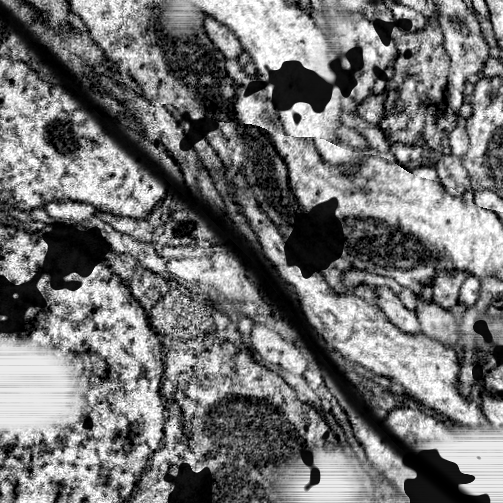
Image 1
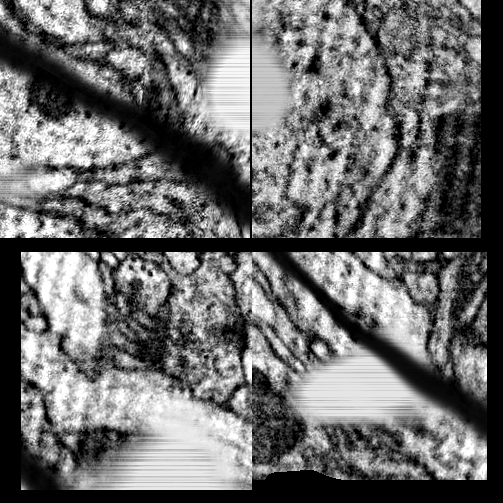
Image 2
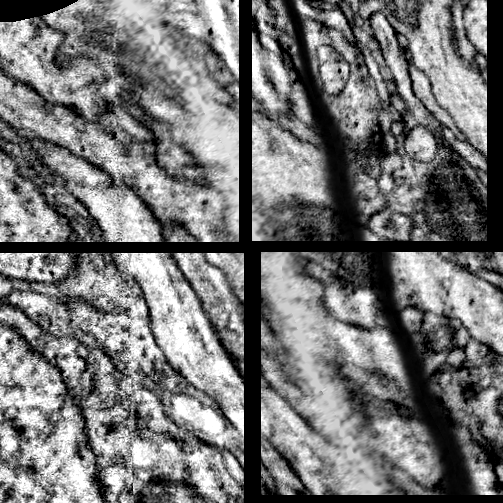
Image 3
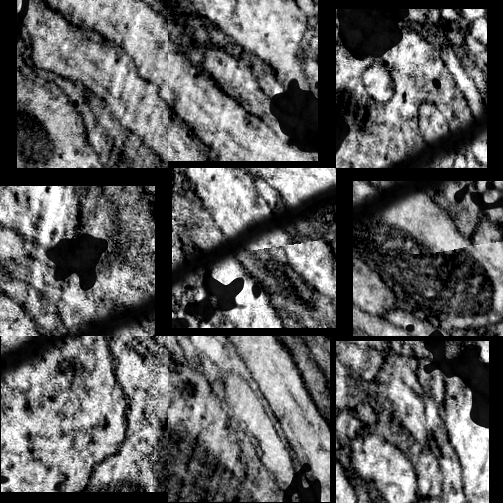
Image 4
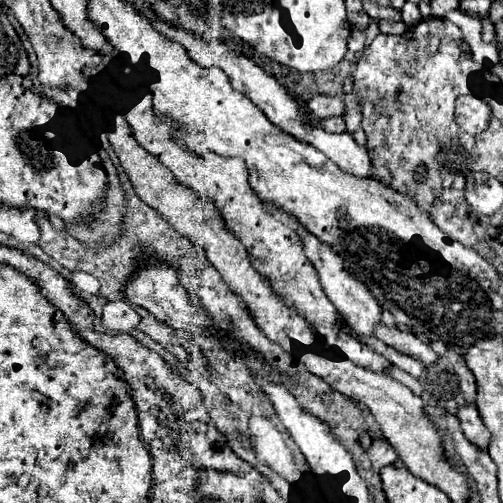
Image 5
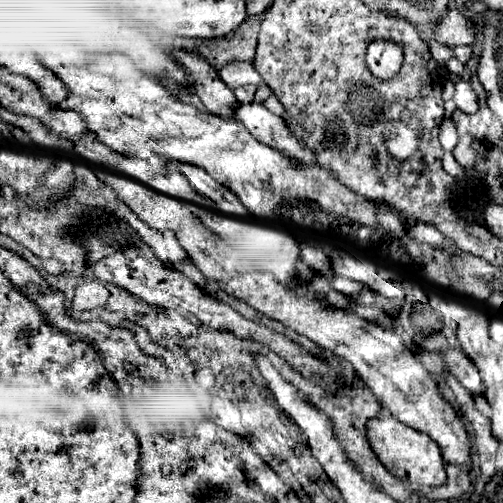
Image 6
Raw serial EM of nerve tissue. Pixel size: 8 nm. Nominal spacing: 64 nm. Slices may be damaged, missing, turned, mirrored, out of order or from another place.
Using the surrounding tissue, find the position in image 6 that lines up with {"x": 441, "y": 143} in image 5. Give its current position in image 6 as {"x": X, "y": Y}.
{"x": 353, "y": 95}

